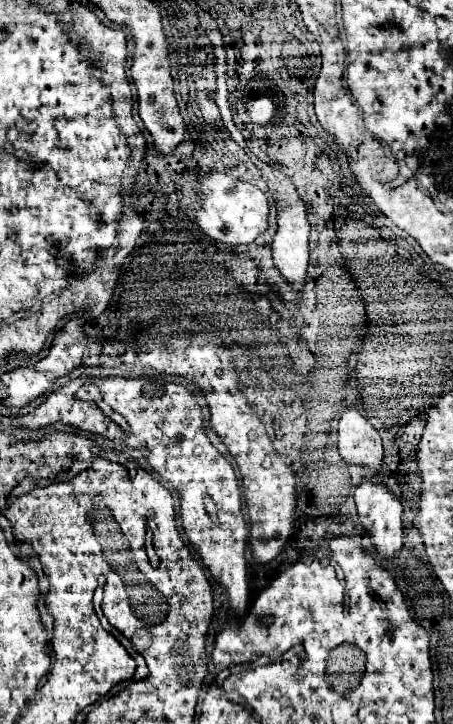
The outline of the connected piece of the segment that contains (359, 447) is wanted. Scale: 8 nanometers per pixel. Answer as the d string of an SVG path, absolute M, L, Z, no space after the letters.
M347 406L343 410L337 426L337 436L339 454L345 462L365 464L373 472L379 472L383 458L381 436L355 406Z

